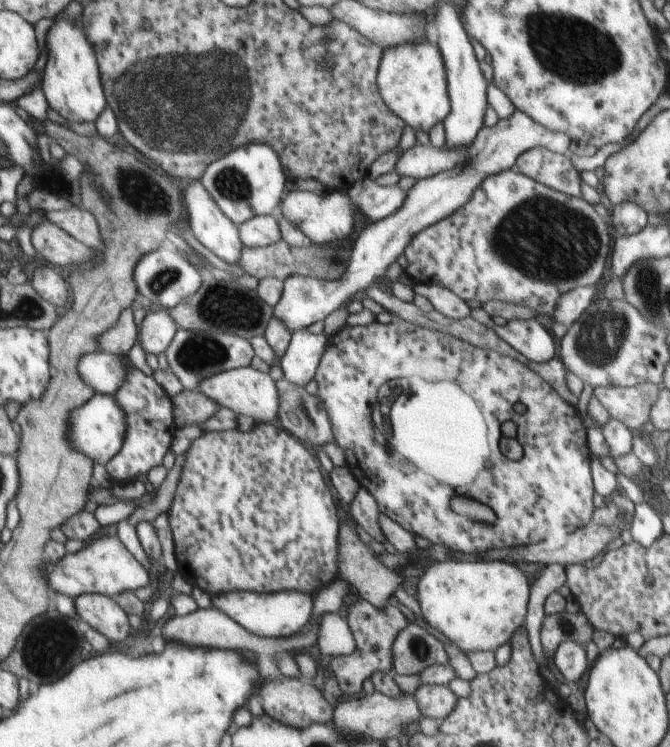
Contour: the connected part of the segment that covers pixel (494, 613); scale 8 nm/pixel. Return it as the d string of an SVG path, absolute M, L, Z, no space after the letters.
M506 561L432 563L419 579L416 598L430 626L462 651L493 653L525 624L531 586L526 574Z

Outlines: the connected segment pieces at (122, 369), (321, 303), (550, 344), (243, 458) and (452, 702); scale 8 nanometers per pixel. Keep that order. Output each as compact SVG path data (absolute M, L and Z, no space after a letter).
M98 350L82 356L77 362L77 371L83 382L94 389L95 394L113 395L121 387L130 363L127 356Z
M515 109L514 114L507 119L500 119L495 127L482 127L473 140L472 144L466 147L467 155L465 156L465 165L459 169L456 164L453 169L440 171L434 176L426 177L417 180L410 190L407 190L402 206L394 213L386 218L377 220L375 223L370 223L356 238L353 247L351 248L351 257L346 272L335 281L324 282L322 279L307 277L302 275L289 276L283 282L283 293L280 300L273 308L273 316L291 332L308 328L310 324L324 320L329 314L332 314L339 306L348 304L354 300L353 296L365 292L373 284L376 278L384 278L387 268L395 262L404 252L404 249L410 244L410 241L425 228L437 223L439 220L450 216L455 210L462 208L472 198L472 193L475 192L477 186L487 177L498 174L499 172L511 169L517 164L517 158L527 150L534 147L547 148L561 155L568 154L571 138L564 133L555 133L548 130L545 126L534 122L524 111Z
M513 319L505 326L494 325L496 336L534 362L548 362L556 354L556 344L537 319Z
M277 422L259 423L250 432L236 431L204 431L186 452L185 465L176 494L171 507L166 512L169 518L175 557L179 566L179 573L193 586L198 586L210 595L238 590L250 590L250 592L282 592L296 590L296 592L314 592L320 586L326 586L336 576L336 558L338 556L340 522L336 504L332 499L332 493L324 476L320 474L320 463L313 454L298 441L298 439L284 430Z
M422 684L414 694L423 717L445 719L456 706L457 696L448 685Z

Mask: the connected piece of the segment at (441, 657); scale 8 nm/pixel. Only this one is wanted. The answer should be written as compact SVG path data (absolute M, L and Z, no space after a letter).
M408 620L407 625L397 632L391 648L394 675L420 675L432 665L445 665L448 662L444 643L416 622Z

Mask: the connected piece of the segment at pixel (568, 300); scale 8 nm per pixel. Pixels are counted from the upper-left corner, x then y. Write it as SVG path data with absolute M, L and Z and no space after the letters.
M576 287L569 290L558 299L555 312L552 314L554 321L570 327L582 316L596 296L598 294L594 287Z

